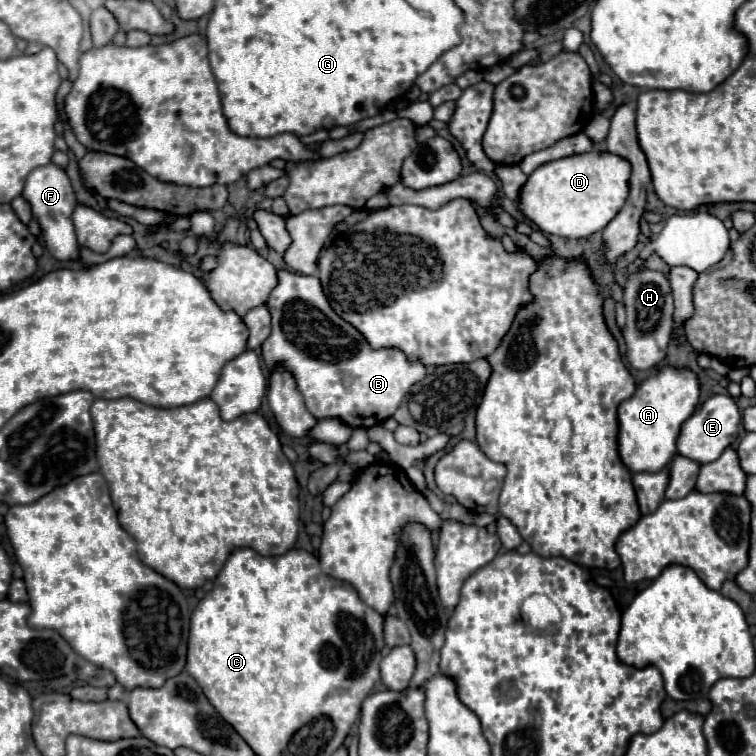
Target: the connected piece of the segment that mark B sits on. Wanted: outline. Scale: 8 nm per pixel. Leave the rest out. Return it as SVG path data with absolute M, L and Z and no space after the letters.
M278 270L278 286L270 292L266 306L272 316L272 334L262 344L262 358L268 368L286 364L314 418L336 416L352 428L372 428L390 418L410 386L426 376L426 368L420 362L408 362L398 348L374 352L366 338L330 308L316 276Z

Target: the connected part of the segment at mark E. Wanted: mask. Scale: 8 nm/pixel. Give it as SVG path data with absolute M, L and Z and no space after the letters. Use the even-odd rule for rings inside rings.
M714 394L710 396L698 412L694 412L680 428L678 436L678 454L696 460L698 464L708 464L714 462L736 438L738 438L738 428L740 428L742 414L734 402L732 396L728 394Z

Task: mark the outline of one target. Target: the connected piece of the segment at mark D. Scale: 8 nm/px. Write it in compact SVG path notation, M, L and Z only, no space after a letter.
M588 152L560 158L536 168L524 182L518 208L526 220L536 224L542 232L566 238L590 236L618 214L628 198L630 164L610 152Z

